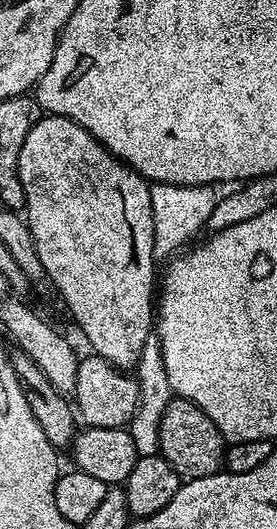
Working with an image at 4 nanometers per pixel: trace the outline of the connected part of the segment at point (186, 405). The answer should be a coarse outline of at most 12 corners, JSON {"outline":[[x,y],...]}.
{"outline":[[170,397],[161,457],[183,480],[218,473],[225,437],[191,400]]}

